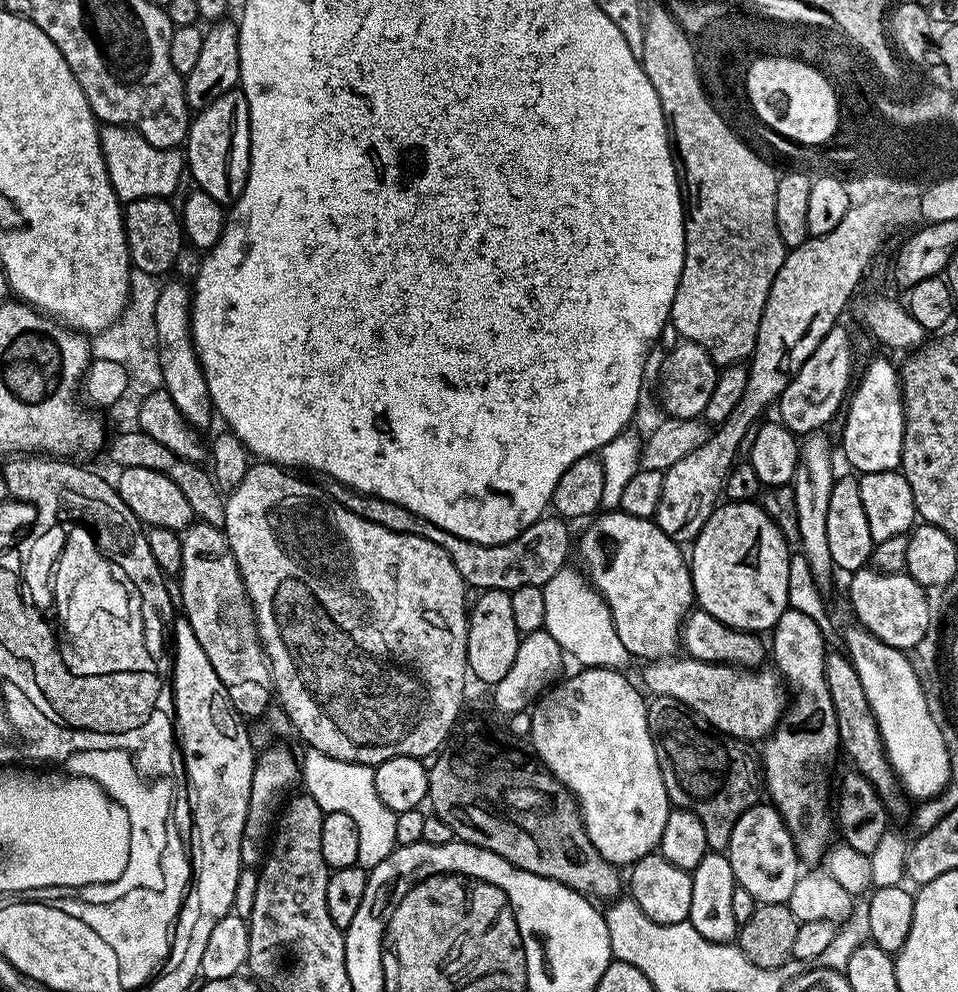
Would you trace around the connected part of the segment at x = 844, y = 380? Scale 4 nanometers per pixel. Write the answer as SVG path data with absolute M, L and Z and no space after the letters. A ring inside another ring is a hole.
M837 326L830 330L830 334L826 334L826 338L822 338L822 342L818 342L818 350L814 350L814 354L806 358L802 370L798 370L790 386L786 386L786 390L780 396L779 423L797 434L821 431L825 427L823 424L828 424L835 418L836 411L838 416L849 395L853 380L852 336L843 326Z

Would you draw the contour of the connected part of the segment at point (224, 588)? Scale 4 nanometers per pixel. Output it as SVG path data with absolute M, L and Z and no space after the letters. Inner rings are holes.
M196 522L183 529L182 535L180 536L180 571L178 573L178 579L180 579L180 600L178 596L178 604L180 602L181 606L184 607L184 612L182 612L183 619L188 622L188 632L190 636L193 636L191 639L198 646L202 646L206 658L210 658L210 666L214 666L214 674L218 674L218 678L228 686L239 685L241 682L256 682L267 685L270 680L268 657L265 656L264 648L260 645L260 635L256 633L256 617L252 615L252 609L248 602L248 592L244 589L242 574L238 570L236 560L232 557L228 539L225 538L223 531L217 525Z

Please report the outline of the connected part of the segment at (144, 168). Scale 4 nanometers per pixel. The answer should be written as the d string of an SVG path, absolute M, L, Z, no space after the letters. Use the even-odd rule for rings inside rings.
M123 124L103 125L100 129L100 145L110 182L122 202L151 196L171 197L180 179L186 176L186 156L180 148L150 146L140 132Z

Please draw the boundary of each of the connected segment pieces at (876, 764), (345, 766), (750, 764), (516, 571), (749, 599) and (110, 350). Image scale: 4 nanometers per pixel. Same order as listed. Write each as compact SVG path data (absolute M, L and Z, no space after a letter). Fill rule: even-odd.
M829 649L824 657L824 677L827 689L830 690L831 704L835 708L835 718L838 722L839 738L844 751L851 756L855 769L863 773L868 781L876 787L881 796L890 798L898 788L897 777L890 766L879 733L877 721L868 704L866 693L860 677L843 651Z
M308 748L305 753L304 760L302 756L303 791L307 793L307 795L312 796L314 802L318 802L318 806L325 814L330 812L350 814L350 818L354 818L354 826L358 826L358 830L360 831L360 853L356 859L356 864L365 870L370 870L374 866L378 866L378 862L382 862L386 859L398 845L396 835L394 834L397 813L392 812L390 806L386 806L386 802L382 802L382 798L378 798L378 790L374 786L375 767L370 764L342 762L338 758L330 758L326 754L322 754L313 748Z
M657 696L648 704L648 729L658 754L658 766L662 770L662 782L666 786L669 801L677 808L686 808L700 819L706 830L709 849L727 849L730 834L746 810L758 803L762 796L762 780L758 775L758 760L752 757L747 743L735 740L725 732L713 728L710 722L686 707L678 698Z
M332 482L329 485L329 488L326 488L327 495L331 496L334 502L338 502L338 506L346 506L350 514L358 514L358 518L366 518L366 522L386 526L386 530L394 530L398 534L421 536L442 546L442 550L450 554L458 574L464 579L469 589L502 590L512 593L516 588L527 584L543 586L550 578L558 574L560 568L569 563L568 547L571 544L573 547L574 540L573 537L572 540L568 537L569 525L555 514L541 516L521 536L505 544L476 544L472 540L463 540L434 526L430 521L416 516L400 504L377 496L365 496L364 493L356 492L344 484Z
M724 502L712 509L712 513L700 525L695 536L692 556L690 552L690 571L695 603L703 611L718 618L718 622L731 628L757 634L764 634L771 630L778 622L778 618L782 618L782 614L789 607L787 570L790 545L784 540L775 521L759 503Z
M133 269L131 272L131 290L129 301L123 314L106 330L97 333L90 346L91 355L97 360L118 362L128 372L127 389L117 402L108 409L108 415L114 422L117 432L136 433L140 429L138 411L147 394L161 389L161 362L157 354L157 326L154 322L154 309L158 302L161 283L157 277L145 271Z

